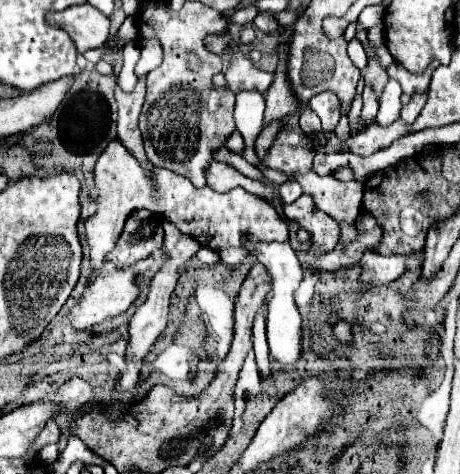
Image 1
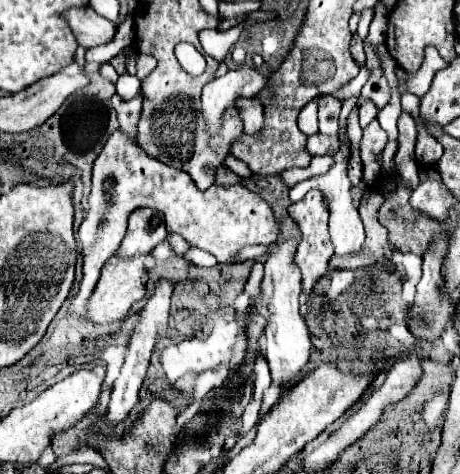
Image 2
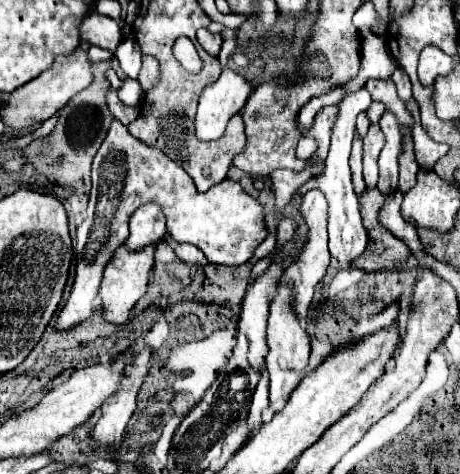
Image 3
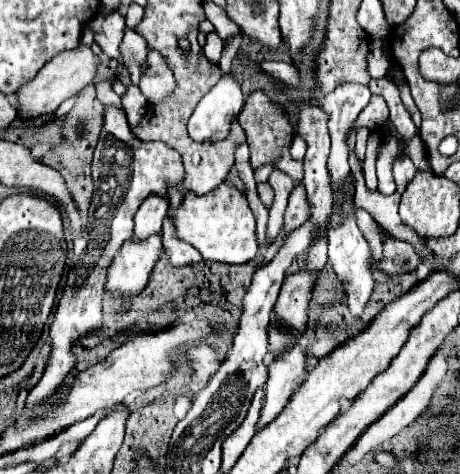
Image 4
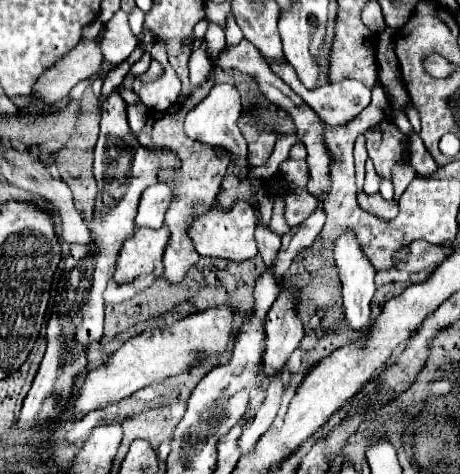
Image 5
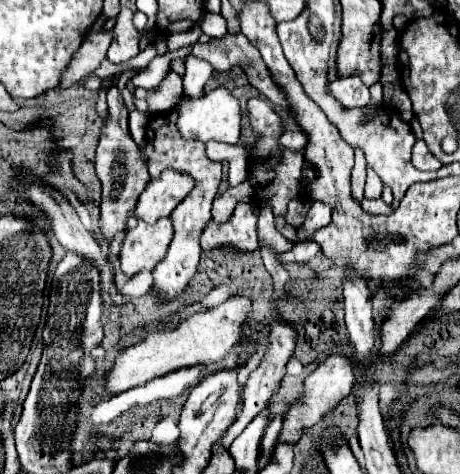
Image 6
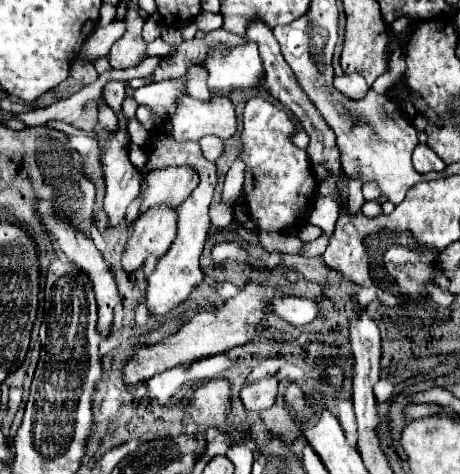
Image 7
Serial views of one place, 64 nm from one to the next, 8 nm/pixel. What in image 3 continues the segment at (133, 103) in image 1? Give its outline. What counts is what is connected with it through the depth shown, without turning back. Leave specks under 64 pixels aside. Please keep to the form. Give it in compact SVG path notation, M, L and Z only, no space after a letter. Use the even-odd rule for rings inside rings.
M108 90L108 92L106 92L106 104L108 104L108 110L110 110L120 122L124 122L124 124L130 124L130 122L138 116L138 112L136 112L134 108L128 108L128 106L124 106L124 104L120 102L120 98L118 98L118 94L116 94L114 90Z

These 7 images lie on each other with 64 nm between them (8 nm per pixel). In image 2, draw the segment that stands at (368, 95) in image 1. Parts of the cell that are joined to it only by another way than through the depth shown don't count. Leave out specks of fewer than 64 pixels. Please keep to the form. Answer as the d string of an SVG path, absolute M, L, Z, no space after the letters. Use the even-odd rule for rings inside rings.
M366 100L364 104L362 104L362 108L360 108L360 112L358 112L358 118L360 118L360 126L362 128L366 128L374 118L376 118L376 114L378 114L378 108L374 106L374 102L372 100Z

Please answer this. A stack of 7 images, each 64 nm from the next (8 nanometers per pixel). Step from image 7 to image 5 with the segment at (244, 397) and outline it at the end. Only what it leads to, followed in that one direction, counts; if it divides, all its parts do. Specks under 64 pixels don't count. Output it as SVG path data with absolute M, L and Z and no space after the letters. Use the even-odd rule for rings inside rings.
M284 290L284 292L276 298L276 302L272 304L272 308L270 308L270 312L268 312L268 316L266 316L266 350L264 350L264 356L262 356L262 374L264 374L264 378L260 380L258 390L250 396L250 408L248 408L246 416L244 416L244 424L248 424L248 422L254 418L256 408L258 408L258 406L264 402L264 398L266 398L266 388L268 388L270 380L272 380L276 374L280 374L280 370L286 366L286 360L288 360L290 354L298 348L302 336L304 336L304 328L302 328L302 322L298 320L296 310L294 310L294 292L292 292L292 290Z

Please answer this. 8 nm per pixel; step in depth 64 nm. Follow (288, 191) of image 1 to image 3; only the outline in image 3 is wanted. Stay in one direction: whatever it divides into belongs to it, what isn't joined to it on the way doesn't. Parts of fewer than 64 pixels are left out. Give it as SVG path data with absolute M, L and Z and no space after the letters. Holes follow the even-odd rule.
M360 88L358 92L346 92L344 98L336 104L338 106L338 114L332 126L332 144L330 144L330 152L326 158L326 168L324 174L318 180L308 180L300 192L306 192L308 188L320 188L326 194L326 200L330 204L328 210L328 236L330 236L330 254L332 254L332 264L338 270L358 270L356 268L356 260L364 254L366 246L368 246L368 232L362 226L362 216L360 216L360 208L358 208L358 198L354 194L352 188L352 180L350 180L350 166L348 166L348 156L350 156L350 146L354 140L354 130L356 130L356 116L360 112L364 112L370 106L372 98L368 94L366 88Z

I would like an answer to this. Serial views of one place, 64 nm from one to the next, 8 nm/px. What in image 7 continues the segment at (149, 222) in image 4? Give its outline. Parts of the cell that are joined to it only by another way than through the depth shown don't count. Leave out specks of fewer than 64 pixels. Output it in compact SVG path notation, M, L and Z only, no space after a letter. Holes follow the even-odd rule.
M166 166L148 172L148 190L142 200L140 212L148 210L148 206L166 202L166 204L182 204L182 200L198 186L200 176L192 166Z

